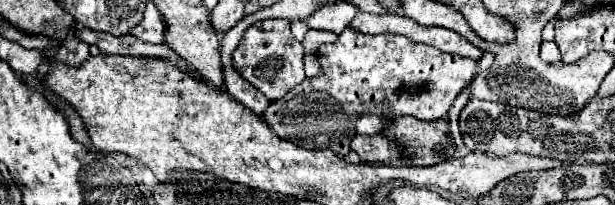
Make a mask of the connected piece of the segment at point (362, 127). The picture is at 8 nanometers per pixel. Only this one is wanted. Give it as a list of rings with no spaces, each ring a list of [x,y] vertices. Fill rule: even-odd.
[[[360,116],[358,124],[356,124],[356,132],[364,134],[364,136],[372,136],[378,134],[384,128],[384,118],[376,118],[376,116]]]

